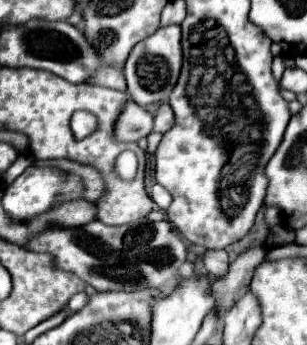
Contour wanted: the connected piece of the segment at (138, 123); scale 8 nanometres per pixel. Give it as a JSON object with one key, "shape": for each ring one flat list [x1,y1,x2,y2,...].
{"shape":[[134,101,126,103,122,113,118,115,114,123,114,139,116,141,126,141,126,143,136,143,142,137,148,137,154,127,154,117]]}

